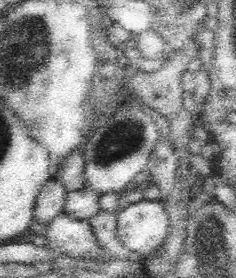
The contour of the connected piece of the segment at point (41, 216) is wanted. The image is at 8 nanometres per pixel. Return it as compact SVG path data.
M57 180L45 182L41 193L37 196L33 210L34 220L40 224L49 224L53 218L64 213L64 204L68 191Z

